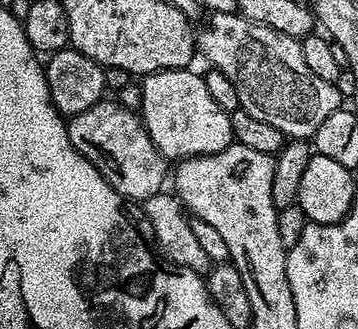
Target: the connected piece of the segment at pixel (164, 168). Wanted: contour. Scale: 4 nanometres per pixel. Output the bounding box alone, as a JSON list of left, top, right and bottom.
[67,102,169,201]

